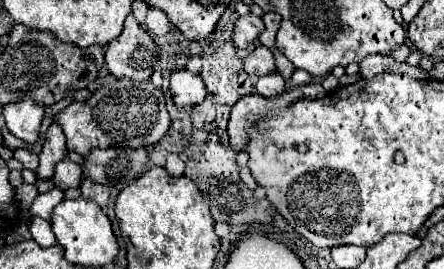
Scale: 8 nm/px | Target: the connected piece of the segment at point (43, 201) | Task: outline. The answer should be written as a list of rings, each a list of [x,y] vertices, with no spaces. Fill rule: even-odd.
[[[52,188],[52,190],[48,190],[46,194],[38,194],[38,196],[36,196],[36,200],[34,200],[32,206],[30,206],[30,212],[32,212],[34,216],[40,216],[40,218],[44,218],[44,220],[50,220],[54,206],[56,206],[58,202],[62,202],[62,200],[64,200],[64,192],[62,192],[60,188]]]

